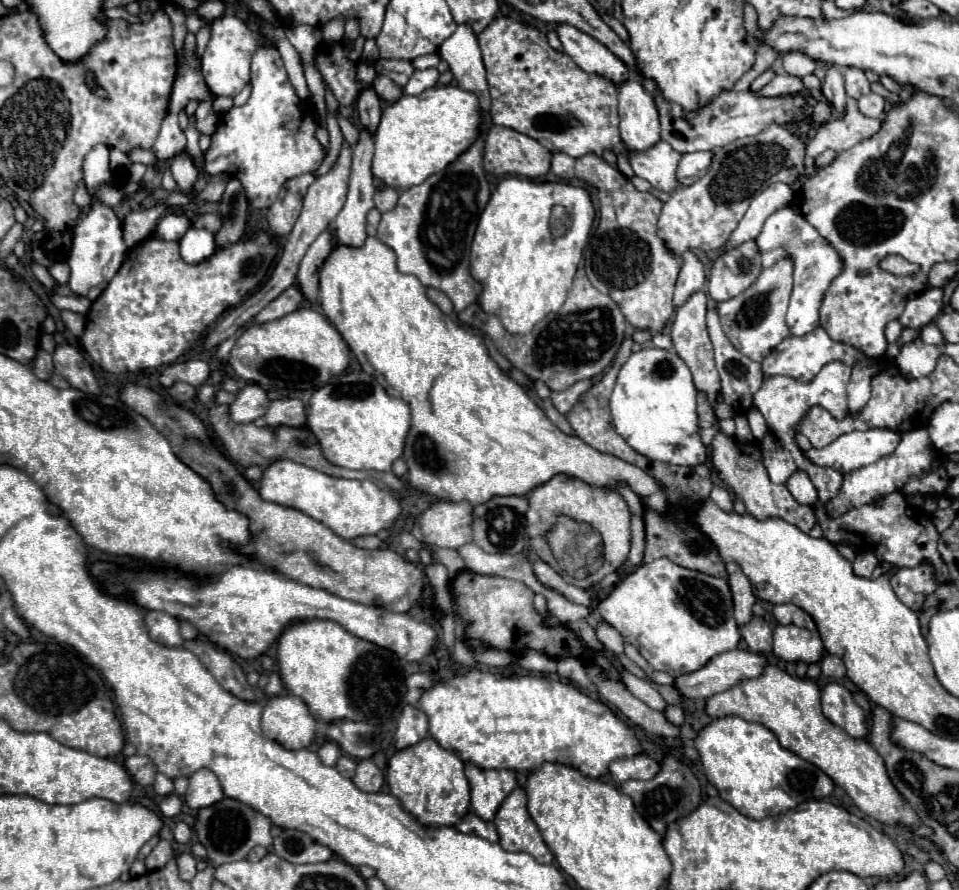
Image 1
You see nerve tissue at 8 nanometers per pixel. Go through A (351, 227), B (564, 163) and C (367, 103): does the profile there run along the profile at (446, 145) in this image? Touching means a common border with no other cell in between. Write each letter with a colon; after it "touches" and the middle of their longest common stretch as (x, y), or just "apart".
A: touches (372, 156)
B: apart
C: touches (378, 123)

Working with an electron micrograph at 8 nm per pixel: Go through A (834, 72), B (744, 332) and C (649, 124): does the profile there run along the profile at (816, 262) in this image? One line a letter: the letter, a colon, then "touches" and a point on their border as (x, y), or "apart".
A: apart
B: touches (792, 283)
C: apart

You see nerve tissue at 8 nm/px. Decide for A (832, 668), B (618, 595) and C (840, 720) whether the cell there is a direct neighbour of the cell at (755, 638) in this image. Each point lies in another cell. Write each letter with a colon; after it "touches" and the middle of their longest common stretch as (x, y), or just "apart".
A: apart
B: touches (742, 625)
C: apart

